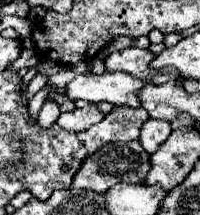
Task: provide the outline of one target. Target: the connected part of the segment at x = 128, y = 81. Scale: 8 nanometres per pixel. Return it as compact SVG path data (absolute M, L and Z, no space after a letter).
M103 72L103 74L81 74L67 82L65 96L73 102L111 102L115 106L137 108L137 92L145 86L145 80L137 80L127 72Z

